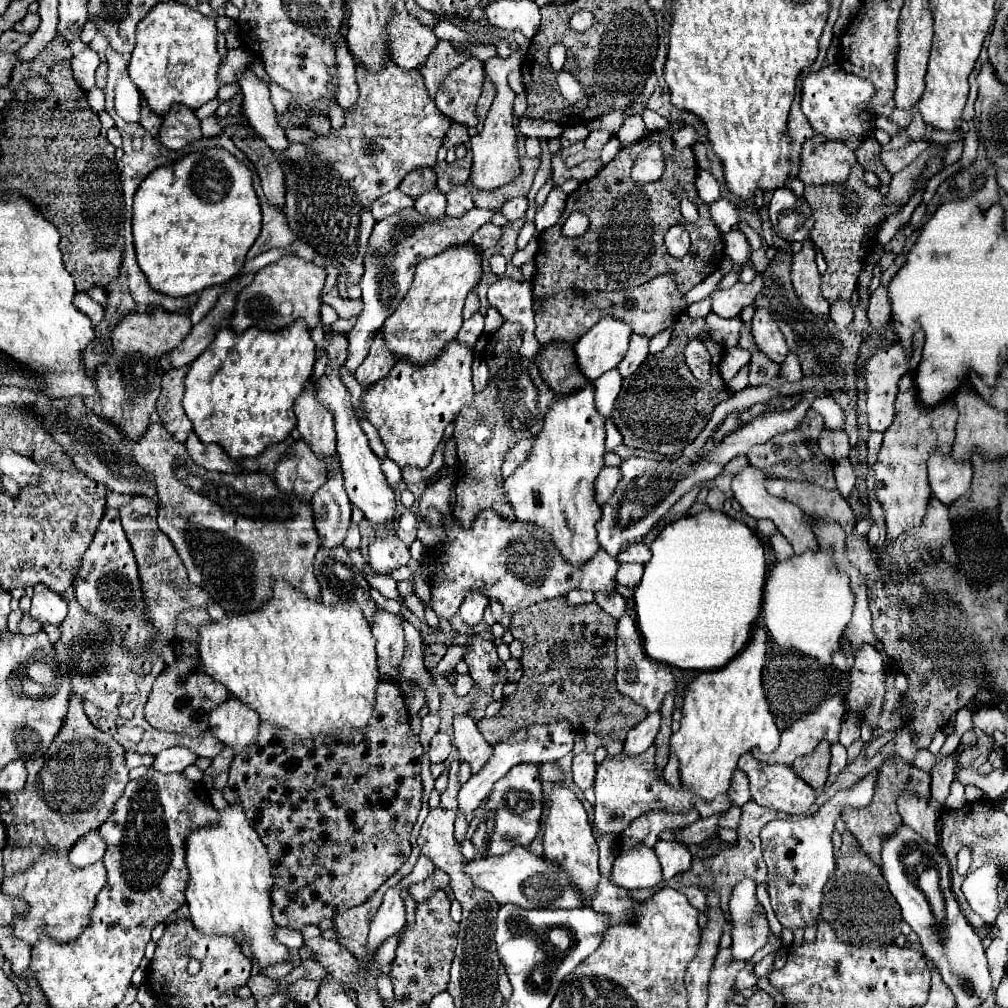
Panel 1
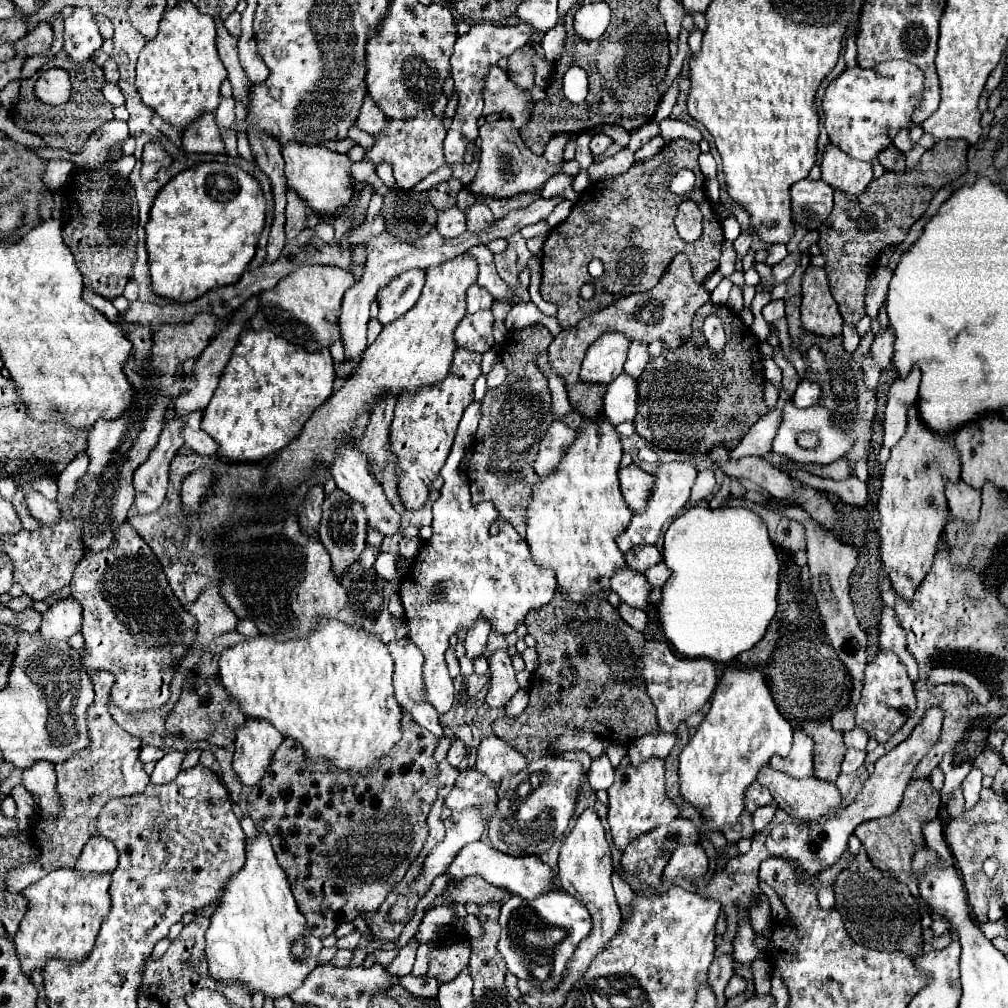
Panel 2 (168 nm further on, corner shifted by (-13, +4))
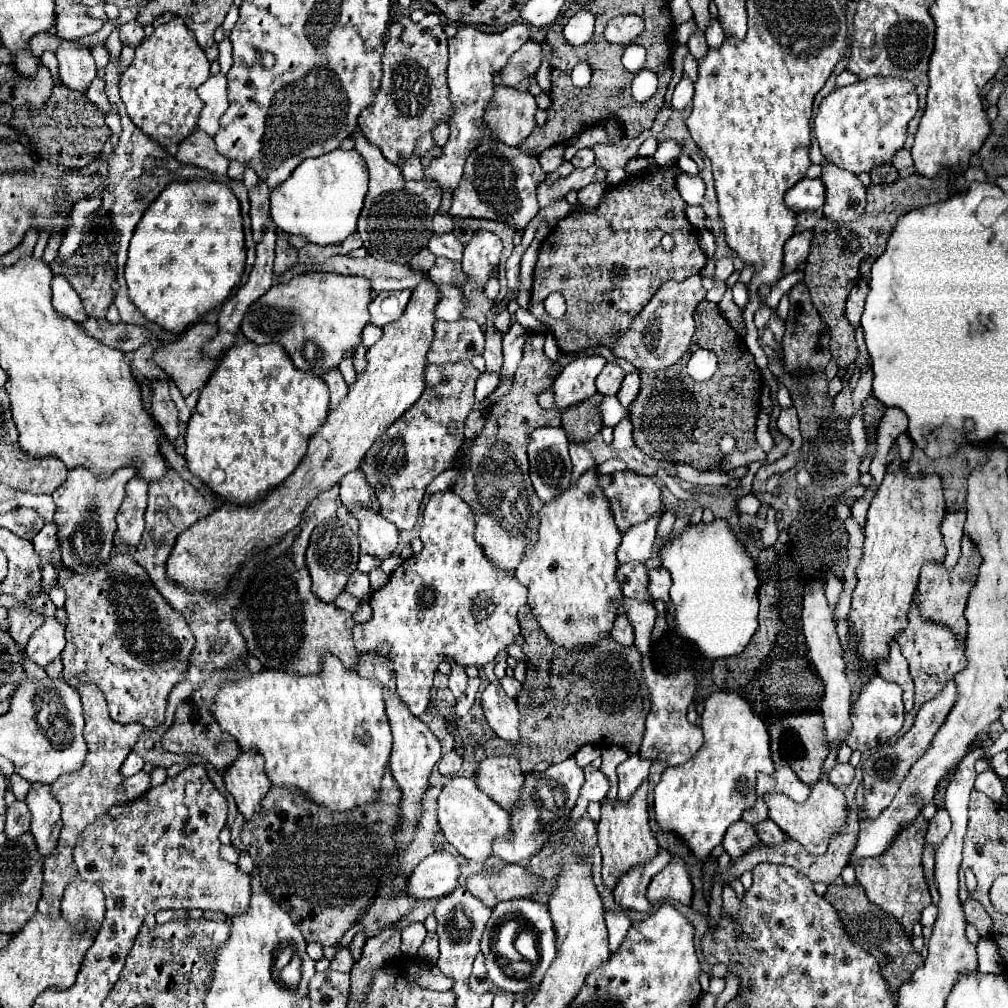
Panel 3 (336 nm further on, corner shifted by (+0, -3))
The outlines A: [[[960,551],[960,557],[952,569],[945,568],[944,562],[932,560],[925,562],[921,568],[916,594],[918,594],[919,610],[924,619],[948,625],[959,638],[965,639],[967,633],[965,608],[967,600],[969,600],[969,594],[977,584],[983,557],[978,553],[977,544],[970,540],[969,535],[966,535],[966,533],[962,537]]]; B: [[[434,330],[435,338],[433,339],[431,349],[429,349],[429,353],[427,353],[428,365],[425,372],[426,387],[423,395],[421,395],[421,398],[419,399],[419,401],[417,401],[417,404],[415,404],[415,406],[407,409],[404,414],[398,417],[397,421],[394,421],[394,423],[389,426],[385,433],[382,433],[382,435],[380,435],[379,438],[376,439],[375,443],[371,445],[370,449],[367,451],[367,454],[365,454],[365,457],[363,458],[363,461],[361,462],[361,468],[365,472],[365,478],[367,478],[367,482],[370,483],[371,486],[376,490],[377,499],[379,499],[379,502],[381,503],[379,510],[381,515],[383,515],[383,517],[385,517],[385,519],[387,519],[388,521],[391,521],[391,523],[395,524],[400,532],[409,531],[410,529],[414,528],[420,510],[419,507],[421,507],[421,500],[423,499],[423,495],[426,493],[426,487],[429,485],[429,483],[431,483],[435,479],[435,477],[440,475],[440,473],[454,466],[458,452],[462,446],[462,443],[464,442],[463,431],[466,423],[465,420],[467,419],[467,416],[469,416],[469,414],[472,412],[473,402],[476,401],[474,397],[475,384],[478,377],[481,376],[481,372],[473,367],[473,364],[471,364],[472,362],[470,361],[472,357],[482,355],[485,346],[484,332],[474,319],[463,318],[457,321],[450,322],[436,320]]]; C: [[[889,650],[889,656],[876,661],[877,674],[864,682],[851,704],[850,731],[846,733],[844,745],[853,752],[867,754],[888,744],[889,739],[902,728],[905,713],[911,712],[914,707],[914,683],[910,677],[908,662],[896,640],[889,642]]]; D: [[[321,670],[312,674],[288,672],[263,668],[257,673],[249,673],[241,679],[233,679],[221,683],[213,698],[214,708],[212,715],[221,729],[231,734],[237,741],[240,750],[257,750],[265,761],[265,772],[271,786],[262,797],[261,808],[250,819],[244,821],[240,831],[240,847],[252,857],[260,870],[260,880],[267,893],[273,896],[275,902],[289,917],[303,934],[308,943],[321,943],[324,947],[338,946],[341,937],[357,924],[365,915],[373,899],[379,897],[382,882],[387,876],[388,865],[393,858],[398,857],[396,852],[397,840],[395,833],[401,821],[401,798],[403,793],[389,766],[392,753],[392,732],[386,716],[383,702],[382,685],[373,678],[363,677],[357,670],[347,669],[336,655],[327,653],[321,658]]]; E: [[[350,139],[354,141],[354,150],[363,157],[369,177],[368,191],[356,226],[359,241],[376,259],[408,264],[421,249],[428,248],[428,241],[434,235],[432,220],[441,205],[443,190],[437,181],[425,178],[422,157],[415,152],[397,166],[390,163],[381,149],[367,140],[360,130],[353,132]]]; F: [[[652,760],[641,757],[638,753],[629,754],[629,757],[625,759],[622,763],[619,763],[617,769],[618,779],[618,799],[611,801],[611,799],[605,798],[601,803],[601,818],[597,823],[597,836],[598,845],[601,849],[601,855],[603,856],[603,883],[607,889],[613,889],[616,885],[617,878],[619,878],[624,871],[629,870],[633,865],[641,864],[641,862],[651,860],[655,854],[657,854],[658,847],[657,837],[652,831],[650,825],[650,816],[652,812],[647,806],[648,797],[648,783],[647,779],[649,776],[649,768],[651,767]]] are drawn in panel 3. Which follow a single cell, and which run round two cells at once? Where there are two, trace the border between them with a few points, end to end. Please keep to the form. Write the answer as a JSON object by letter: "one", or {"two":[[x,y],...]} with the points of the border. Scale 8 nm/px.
{"A":"one","B":{"two":[[469,360],[461,359],[456,362],[428,364]]},"C":{"two":[[877,674],[879,673],[883,677],[894,681],[900,687],[901,700],[906,711]]},"D":{"two":[[388,764],[375,797],[345,811],[318,804],[295,786],[272,784]]},"E":{"two":[[398,165],[398,171],[405,181],[425,179]]},"F":{"two":[[646,781],[625,801],[618,799]]}}

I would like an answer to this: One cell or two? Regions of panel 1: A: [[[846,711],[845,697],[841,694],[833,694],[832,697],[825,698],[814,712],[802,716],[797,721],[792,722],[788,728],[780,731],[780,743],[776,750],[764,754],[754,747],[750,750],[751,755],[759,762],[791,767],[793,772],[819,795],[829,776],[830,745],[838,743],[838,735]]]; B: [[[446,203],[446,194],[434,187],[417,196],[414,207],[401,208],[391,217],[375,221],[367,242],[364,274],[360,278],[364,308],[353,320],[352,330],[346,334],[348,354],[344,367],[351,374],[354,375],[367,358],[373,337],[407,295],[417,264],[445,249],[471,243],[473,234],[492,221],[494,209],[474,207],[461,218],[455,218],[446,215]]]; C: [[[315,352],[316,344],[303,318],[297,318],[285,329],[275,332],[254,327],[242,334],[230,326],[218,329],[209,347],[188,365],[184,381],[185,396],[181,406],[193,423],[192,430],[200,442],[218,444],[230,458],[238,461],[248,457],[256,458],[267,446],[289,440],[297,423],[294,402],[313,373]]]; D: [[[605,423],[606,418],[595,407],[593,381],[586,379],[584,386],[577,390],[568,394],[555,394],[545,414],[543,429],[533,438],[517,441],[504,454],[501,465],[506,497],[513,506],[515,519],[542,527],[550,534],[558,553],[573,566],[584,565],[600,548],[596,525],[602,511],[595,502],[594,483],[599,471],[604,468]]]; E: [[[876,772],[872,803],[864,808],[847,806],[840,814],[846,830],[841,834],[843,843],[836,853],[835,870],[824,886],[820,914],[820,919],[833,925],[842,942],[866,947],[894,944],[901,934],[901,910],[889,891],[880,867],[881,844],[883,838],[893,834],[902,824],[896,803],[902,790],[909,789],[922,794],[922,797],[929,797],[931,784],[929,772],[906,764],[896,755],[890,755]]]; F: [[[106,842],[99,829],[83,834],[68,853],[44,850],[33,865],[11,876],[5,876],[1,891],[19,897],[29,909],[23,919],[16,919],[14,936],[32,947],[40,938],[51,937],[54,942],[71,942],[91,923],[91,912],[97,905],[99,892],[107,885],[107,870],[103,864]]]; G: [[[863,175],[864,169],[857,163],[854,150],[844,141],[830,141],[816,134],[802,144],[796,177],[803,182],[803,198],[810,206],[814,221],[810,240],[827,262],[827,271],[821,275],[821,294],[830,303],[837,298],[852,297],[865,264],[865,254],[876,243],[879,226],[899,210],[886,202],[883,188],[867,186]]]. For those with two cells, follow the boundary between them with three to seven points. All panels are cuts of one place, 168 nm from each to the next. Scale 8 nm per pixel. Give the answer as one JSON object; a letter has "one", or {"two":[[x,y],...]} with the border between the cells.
{"A":{"two":[[829,745],[823,739],[811,751],[798,756],[791,766]]},"B":{"two":[[414,207],[426,220],[441,220],[446,215]]},"C":"one","D":{"two":[[533,438],[527,456],[505,480]]},"E":{"two":[[846,829],[853,834],[860,847],[868,856],[879,865]]},"F":{"two":[[68,853],[69,861],[77,867],[101,861]]},"G":{"two":[[858,163],[848,172],[843,181],[831,184],[804,185]]}}

